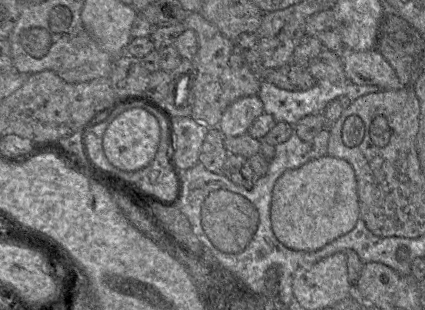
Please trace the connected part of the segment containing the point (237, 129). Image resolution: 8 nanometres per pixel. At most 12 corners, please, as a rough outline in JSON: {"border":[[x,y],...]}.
{"border":[[258,95],[226,109],[218,128],[223,136],[248,133],[263,112]]}

